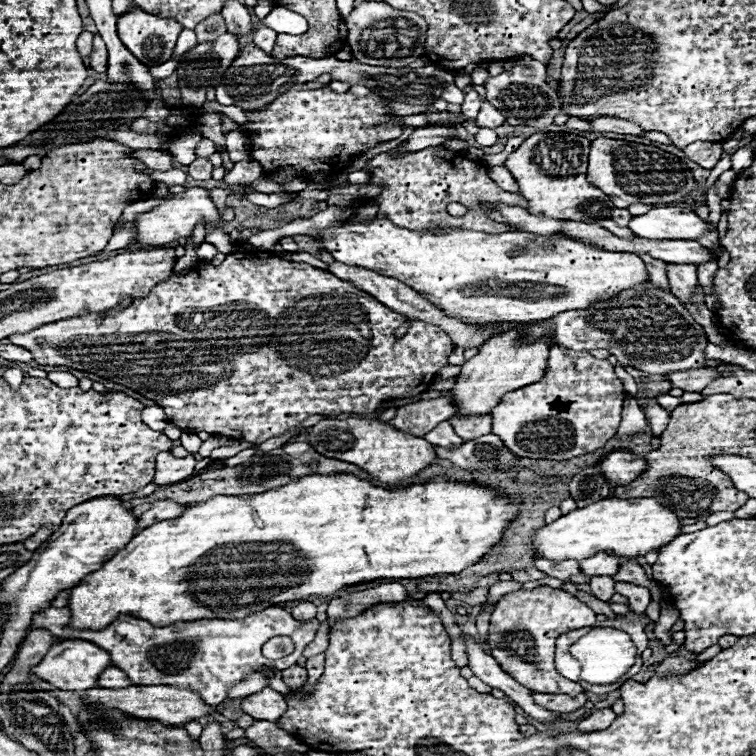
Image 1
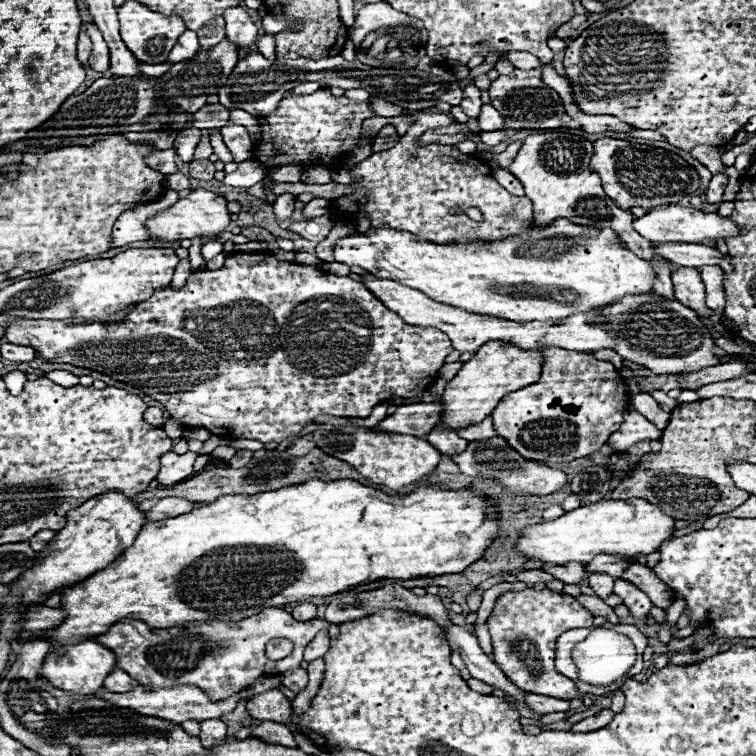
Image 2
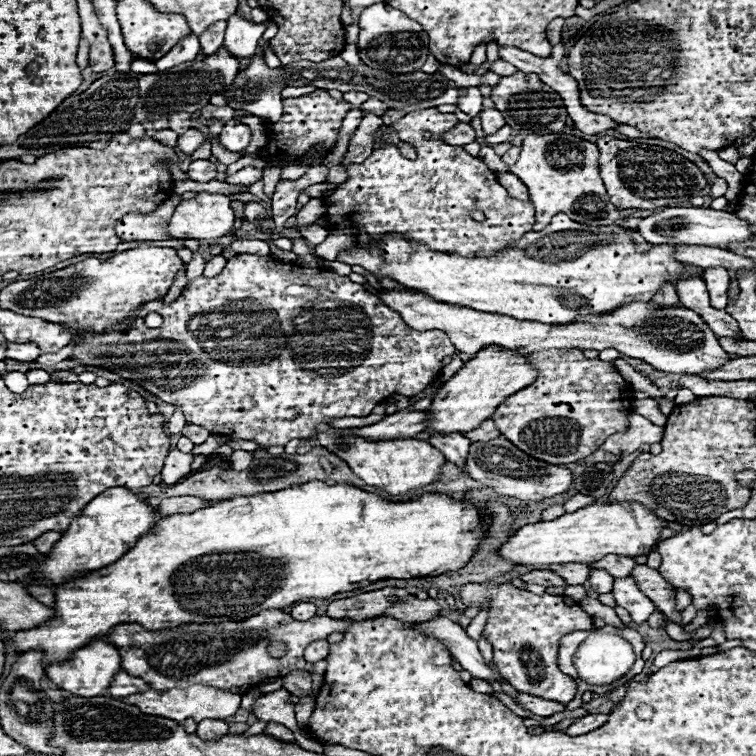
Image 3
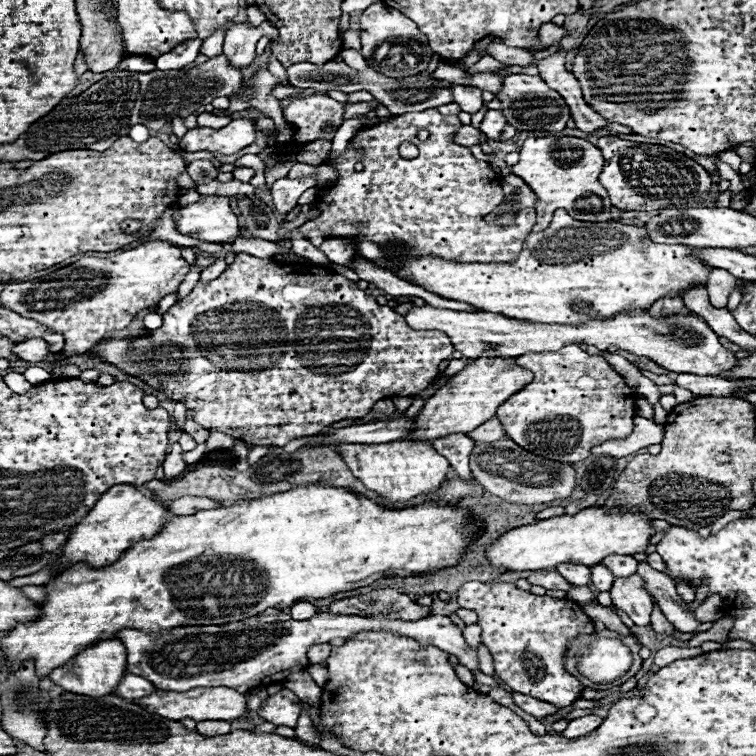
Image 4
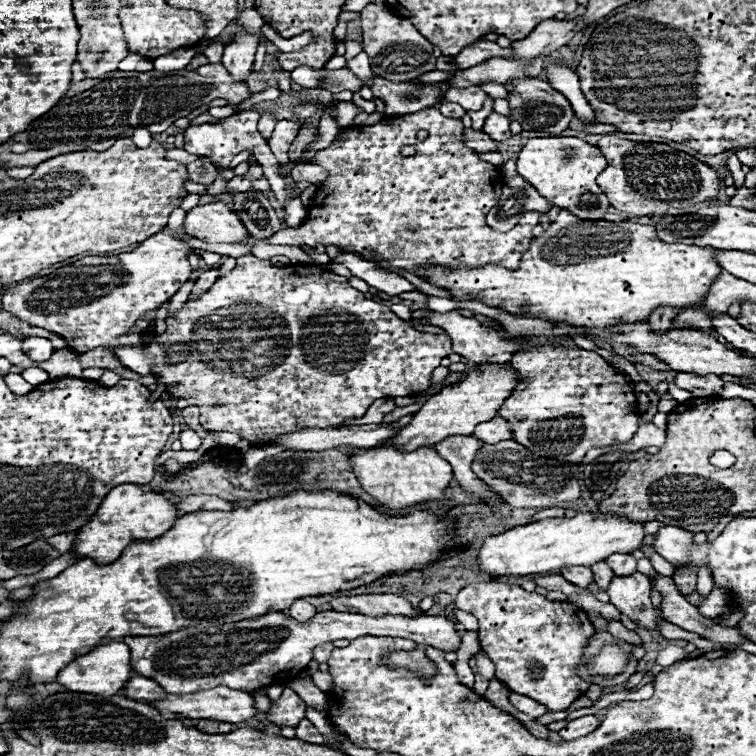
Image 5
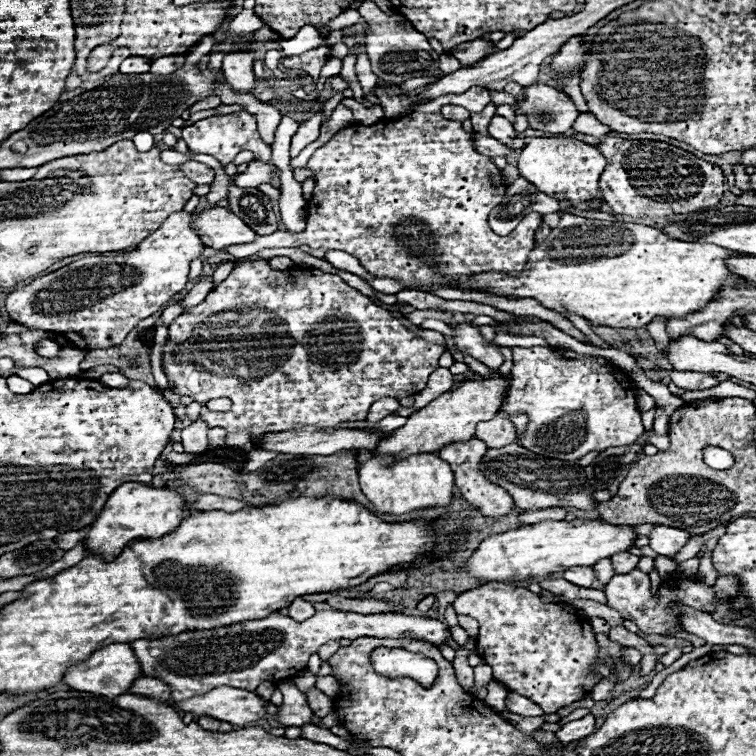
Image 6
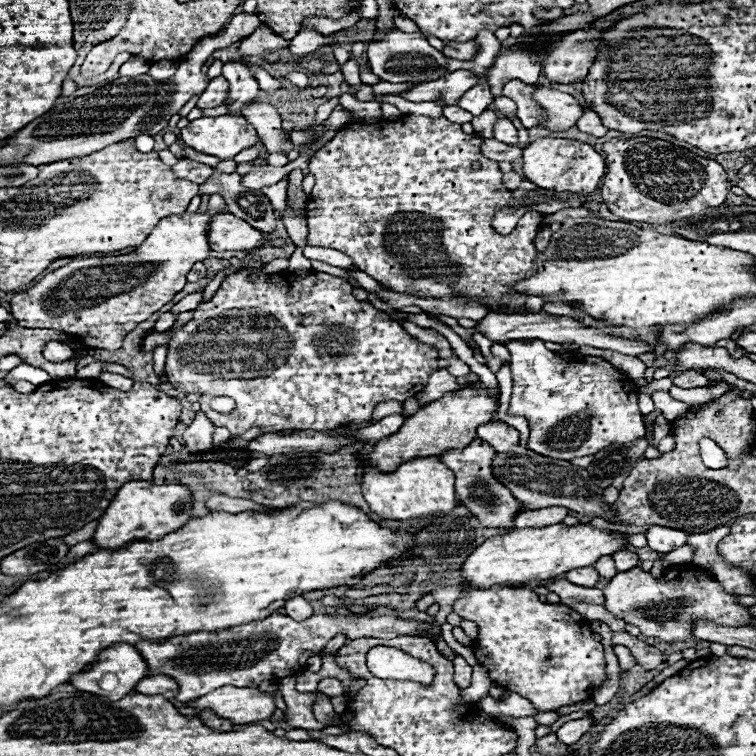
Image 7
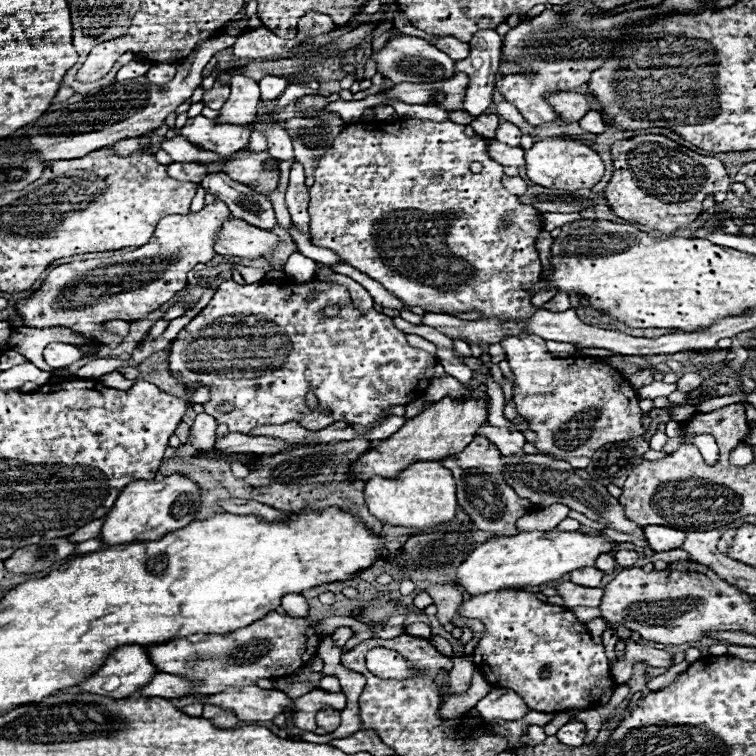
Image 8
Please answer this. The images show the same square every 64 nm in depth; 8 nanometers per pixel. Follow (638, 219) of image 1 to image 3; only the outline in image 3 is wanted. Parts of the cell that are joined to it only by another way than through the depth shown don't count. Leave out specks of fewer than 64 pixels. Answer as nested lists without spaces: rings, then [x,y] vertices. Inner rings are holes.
[[[670,206],[660,212],[654,212],[640,220],[636,228],[650,244],[696,244],[696,246],[722,246],[730,242],[742,242],[752,236],[746,220],[740,220],[732,212],[710,210],[710,208],[682,208]]]

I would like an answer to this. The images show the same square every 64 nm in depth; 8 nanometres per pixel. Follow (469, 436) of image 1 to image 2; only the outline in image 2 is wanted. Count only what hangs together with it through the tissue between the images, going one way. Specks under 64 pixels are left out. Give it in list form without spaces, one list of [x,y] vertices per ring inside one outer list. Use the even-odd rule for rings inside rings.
[[[490,416],[486,420],[482,420],[482,422],[478,422],[478,424],[470,424],[466,428],[458,428],[456,432],[458,432],[458,436],[462,436],[468,442],[486,440],[486,438],[490,438],[490,436],[496,434],[494,428],[492,428],[492,418]]]

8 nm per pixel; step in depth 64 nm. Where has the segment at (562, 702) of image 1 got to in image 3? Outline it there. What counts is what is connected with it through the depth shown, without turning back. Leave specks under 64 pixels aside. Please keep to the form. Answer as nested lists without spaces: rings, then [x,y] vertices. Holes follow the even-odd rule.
[[[518,694],[518,702],[532,710],[534,714],[538,716],[552,716],[556,712],[564,712],[566,710],[566,704],[558,704],[554,700],[544,700],[544,698],[538,698],[538,696],[530,696],[530,694]]]

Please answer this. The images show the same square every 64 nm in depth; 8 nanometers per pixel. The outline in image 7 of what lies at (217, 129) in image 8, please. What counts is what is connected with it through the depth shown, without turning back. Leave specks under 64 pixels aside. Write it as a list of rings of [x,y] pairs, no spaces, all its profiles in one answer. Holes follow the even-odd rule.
[[[242,114],[204,116],[192,120],[182,128],[180,138],[186,146],[222,160],[232,160],[238,152],[258,144],[256,128]]]

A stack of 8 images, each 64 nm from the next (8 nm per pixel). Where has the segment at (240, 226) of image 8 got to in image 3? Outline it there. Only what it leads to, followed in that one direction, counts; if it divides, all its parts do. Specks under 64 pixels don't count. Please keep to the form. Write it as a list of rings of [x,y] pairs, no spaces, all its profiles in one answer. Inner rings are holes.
[[[198,192],[192,200],[182,200],[168,222],[172,238],[194,238],[214,244],[218,238],[232,234],[234,212],[224,194]]]

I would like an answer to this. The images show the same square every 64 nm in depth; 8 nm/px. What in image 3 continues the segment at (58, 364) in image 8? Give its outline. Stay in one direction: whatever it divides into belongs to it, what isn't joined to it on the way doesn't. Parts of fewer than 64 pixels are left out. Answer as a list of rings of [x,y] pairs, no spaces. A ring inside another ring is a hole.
[[[6,344],[6,358],[18,360],[18,362],[34,362],[40,356],[40,350],[36,344]]]

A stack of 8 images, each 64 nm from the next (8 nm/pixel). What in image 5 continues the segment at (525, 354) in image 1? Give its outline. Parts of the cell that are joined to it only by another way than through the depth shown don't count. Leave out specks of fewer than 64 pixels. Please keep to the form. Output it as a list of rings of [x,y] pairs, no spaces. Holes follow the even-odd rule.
[[[510,362],[504,364],[478,364],[474,368],[468,368],[466,374],[446,388],[442,388],[438,394],[430,396],[426,404],[414,414],[412,422],[406,424],[394,440],[388,440],[386,446],[398,446],[404,452],[414,452],[416,448],[428,446],[432,448],[436,442],[448,436],[470,436],[474,428],[480,422],[492,420],[498,414],[498,408],[504,404],[504,400],[510,396],[510,392],[518,384],[518,374],[510,366]]]

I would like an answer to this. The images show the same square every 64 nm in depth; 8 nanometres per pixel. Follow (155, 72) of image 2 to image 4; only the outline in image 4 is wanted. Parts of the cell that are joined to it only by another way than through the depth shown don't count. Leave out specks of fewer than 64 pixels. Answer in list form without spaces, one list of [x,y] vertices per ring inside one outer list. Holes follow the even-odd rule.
[[[128,56],[126,60],[120,62],[120,68],[128,70],[128,72],[152,72],[154,62],[146,60],[146,56]]]

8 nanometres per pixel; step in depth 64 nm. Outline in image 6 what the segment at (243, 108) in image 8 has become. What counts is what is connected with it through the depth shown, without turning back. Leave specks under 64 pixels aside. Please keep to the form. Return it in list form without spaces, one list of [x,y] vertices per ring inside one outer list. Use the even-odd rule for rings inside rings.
[[[236,50],[224,54],[222,72],[228,80],[228,84],[238,92],[252,92],[254,90],[254,51]]]

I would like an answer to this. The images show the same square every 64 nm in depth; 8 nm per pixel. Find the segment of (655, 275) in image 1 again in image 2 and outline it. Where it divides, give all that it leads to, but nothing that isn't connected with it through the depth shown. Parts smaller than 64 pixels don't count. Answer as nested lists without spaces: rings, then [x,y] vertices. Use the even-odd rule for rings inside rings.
[[[570,132],[530,134],[524,140],[514,162],[508,166],[508,170],[520,180],[526,196],[532,200],[537,226],[550,224],[556,218],[568,218],[570,222],[582,226],[612,228],[634,254],[638,254],[644,260],[652,260],[650,242],[632,230],[634,216],[630,214],[630,210],[614,208],[612,200],[604,194],[600,186],[600,176],[588,168],[590,158],[592,142],[580,136],[574,136]],[[658,262],[658,264],[656,264],[656,280],[654,280],[654,292],[656,292],[658,296],[674,298],[674,290],[672,290],[670,272],[672,272],[672,266],[670,266],[670,264],[666,264],[666,262]]]

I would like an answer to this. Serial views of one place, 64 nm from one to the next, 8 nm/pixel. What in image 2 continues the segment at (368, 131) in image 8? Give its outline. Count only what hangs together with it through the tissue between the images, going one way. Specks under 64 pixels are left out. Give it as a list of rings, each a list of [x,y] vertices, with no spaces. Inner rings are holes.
[[[432,110],[414,112],[416,122],[408,128],[408,132],[400,138],[400,142],[384,152],[368,156],[360,162],[350,174],[354,178],[360,176],[360,182],[352,184],[356,194],[342,196],[334,200],[332,212],[340,216],[340,212],[366,214],[372,220],[372,226],[390,226],[398,230],[408,230],[416,236],[428,238],[436,244],[454,244],[468,242],[468,236],[474,234],[478,240],[500,240],[502,236],[520,234],[530,228],[532,220],[532,204],[526,196],[514,196],[506,192],[492,176],[484,162],[462,154],[452,146],[442,144],[426,144],[416,146],[414,140],[426,128],[440,128],[452,124],[454,120],[444,114],[436,114]],[[456,206],[460,210],[478,208],[482,212],[482,220],[470,220],[466,214],[450,214],[450,208]]]

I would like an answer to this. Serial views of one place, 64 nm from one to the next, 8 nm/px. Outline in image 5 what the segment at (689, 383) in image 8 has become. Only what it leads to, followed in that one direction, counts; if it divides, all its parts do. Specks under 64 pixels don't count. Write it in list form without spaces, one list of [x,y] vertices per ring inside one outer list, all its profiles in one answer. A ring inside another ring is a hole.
[[[678,372],[674,378],[674,384],[678,388],[684,388],[688,392],[692,392],[694,396],[712,396],[712,394],[720,394],[720,390],[724,388],[724,380],[720,376],[698,376],[698,374],[686,374],[686,372]]]

